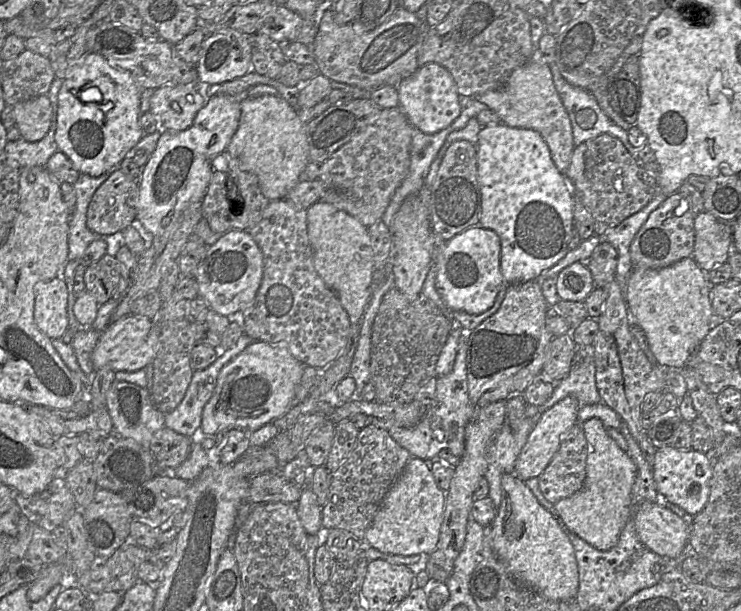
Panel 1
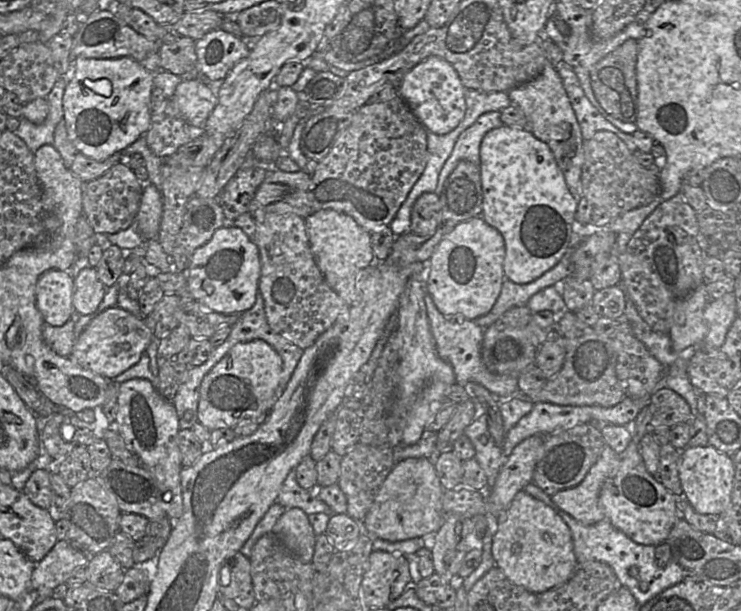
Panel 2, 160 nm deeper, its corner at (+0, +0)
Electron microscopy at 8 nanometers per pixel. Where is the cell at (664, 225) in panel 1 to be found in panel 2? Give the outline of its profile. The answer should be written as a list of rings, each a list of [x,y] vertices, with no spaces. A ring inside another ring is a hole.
[[[681,193],[663,200],[648,215],[627,243],[625,251],[618,256],[621,283],[625,295],[634,303],[639,315],[656,332],[668,334],[670,316],[676,301],[684,298],[700,284],[706,282],[703,276],[705,252],[698,244],[699,225],[697,212],[684,199]]]

